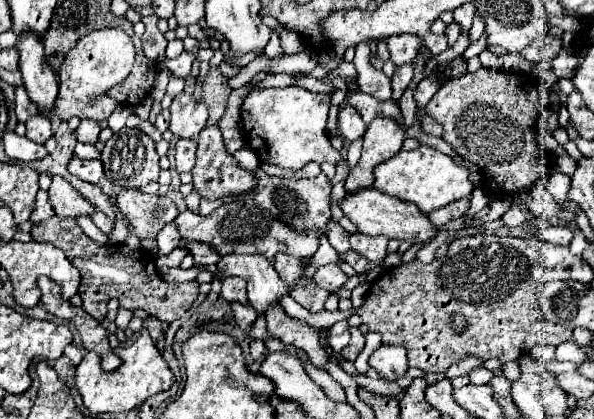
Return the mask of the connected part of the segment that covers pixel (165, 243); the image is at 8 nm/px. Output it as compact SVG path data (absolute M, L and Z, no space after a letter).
M174 223L166 225L166 227L158 233L156 241L158 241L158 247L160 247L160 255L168 255L170 251L174 251L174 249L178 249L178 247L186 247L186 239L178 233L178 227L176 227Z

